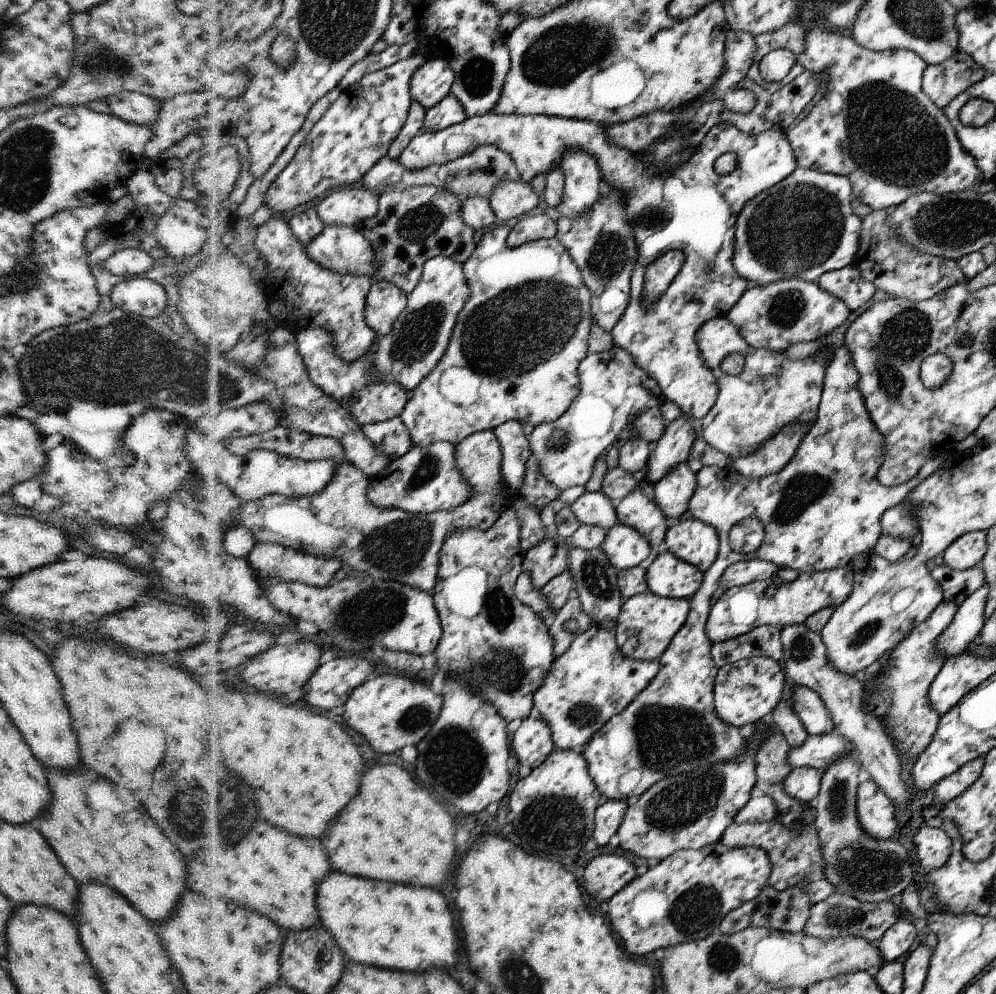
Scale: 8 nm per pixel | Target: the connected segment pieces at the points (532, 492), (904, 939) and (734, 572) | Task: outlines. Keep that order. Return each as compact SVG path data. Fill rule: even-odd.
M534 453L527 460L523 483L517 494L526 504L533 507L556 504L556 498L560 495L560 491L541 473Z
M902 916L888 930L884 931L882 938L876 944L884 962L892 963L910 950L914 938L916 938L914 924Z
M760 559L743 560L731 564L723 572L719 580L719 587L732 588L735 586L750 584L754 581L761 581L777 574L778 568L775 564Z

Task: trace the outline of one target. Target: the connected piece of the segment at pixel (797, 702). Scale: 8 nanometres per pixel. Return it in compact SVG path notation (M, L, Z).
M789 683L793 700L793 710L802 721L809 735L823 735L833 730L833 722L828 709L817 692L808 687Z

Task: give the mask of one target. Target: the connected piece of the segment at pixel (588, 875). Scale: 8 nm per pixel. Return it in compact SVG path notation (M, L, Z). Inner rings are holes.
M618 854L586 858L586 868L582 876L586 892L598 902L609 901L635 878L636 868L628 862L628 858Z

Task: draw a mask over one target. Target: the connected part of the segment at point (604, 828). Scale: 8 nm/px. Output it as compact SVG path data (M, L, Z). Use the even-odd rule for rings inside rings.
M606 799L596 811L596 826L594 840L598 846L606 846L608 840L616 834L623 824L627 808L630 804L629 799L624 801Z

